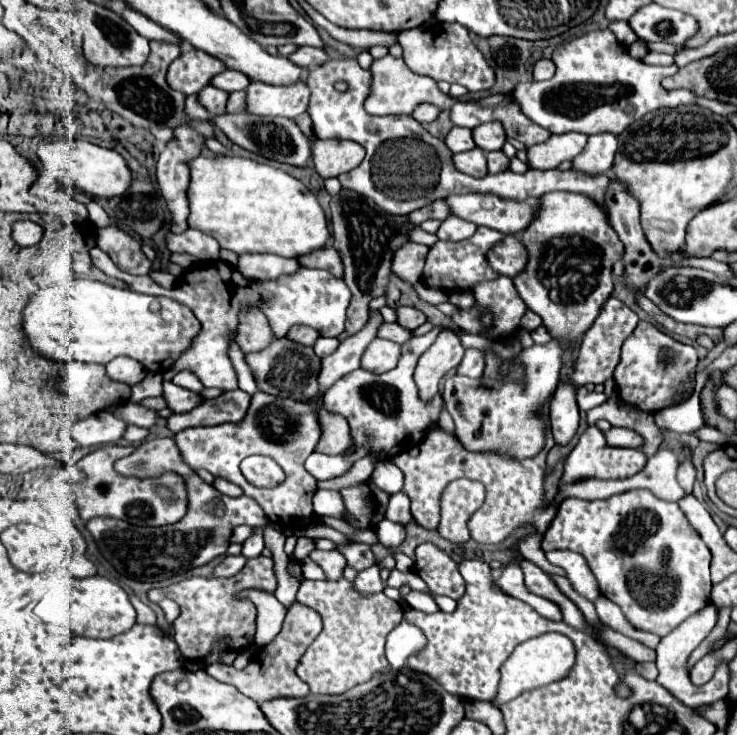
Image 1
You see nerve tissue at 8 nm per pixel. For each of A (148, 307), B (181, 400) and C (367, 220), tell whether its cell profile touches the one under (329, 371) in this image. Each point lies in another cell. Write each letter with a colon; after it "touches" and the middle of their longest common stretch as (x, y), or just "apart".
A: apart
B: apart
C: touches (359, 329)

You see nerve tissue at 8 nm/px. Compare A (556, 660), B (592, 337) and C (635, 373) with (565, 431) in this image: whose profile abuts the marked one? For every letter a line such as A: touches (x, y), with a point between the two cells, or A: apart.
A: apart
B: touches (581, 341)
C: apart

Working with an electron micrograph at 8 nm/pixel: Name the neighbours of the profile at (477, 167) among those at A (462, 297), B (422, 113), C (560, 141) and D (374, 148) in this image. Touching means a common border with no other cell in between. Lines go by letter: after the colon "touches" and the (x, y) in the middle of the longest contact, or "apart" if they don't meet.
A: apart
B: apart
C: apart
D: touches (464, 172)

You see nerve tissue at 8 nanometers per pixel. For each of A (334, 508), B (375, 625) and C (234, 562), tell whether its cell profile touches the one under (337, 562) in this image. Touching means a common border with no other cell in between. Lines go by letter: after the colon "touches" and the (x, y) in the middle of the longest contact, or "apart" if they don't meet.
A: apart
B: touches (333, 581)
C: apart

